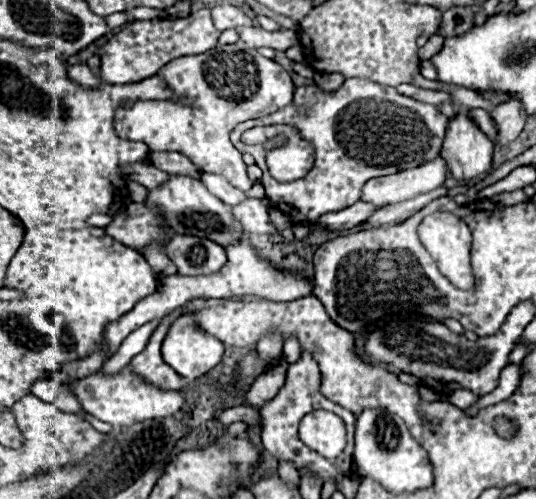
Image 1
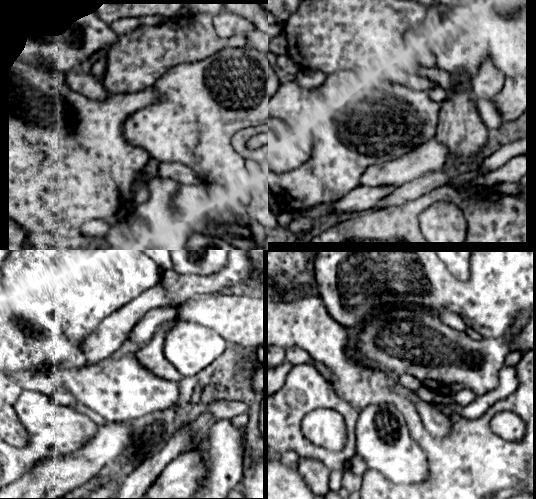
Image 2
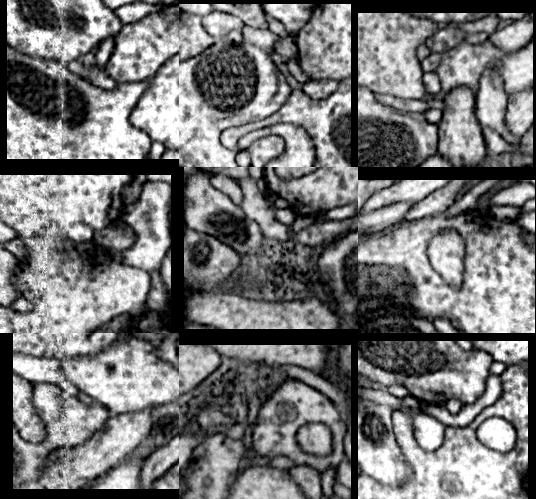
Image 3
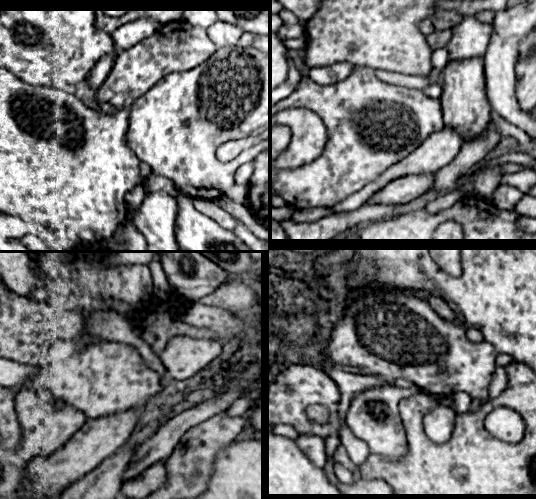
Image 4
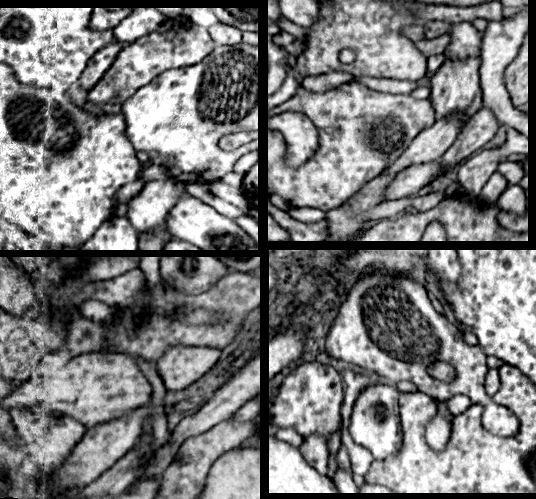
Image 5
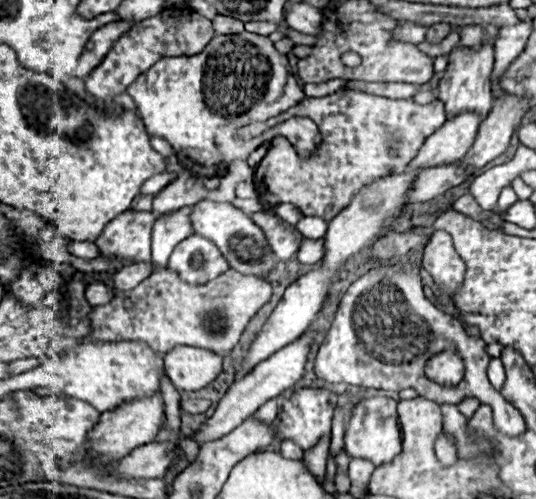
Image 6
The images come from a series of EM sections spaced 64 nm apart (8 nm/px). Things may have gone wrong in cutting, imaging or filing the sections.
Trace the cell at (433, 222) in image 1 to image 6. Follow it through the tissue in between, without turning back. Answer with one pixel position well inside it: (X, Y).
(440, 258)

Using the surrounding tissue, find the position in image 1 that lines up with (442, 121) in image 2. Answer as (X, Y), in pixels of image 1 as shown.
(447, 132)

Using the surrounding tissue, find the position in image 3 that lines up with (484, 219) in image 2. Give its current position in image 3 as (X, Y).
(488, 243)

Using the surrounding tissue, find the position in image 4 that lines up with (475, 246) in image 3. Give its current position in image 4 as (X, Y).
(478, 230)

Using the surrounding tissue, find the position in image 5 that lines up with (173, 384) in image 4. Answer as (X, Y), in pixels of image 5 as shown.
(169, 392)

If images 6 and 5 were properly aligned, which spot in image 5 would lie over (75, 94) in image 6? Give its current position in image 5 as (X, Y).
(69, 109)

